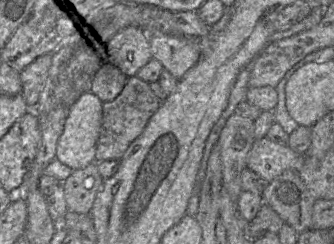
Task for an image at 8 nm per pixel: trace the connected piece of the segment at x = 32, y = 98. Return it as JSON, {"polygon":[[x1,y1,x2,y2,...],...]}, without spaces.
{"polygon":[[52,54,38,57,20,73,22,93,29,110,34,109,38,102,48,76,51,61]]}

